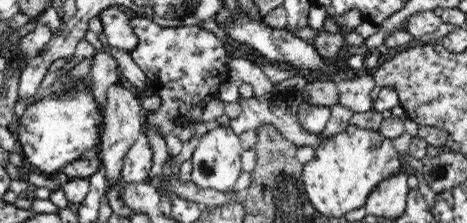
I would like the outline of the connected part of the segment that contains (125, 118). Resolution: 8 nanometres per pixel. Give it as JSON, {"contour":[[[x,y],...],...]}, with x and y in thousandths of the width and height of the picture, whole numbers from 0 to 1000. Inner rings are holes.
{"contour":[[[242,381],[231,395],[227,422],[227,480],[223,493],[221,587],[216,610],[221,650],[216,664],[216,717],[229,771],[231,830],[255,803],[259,749],[276,668],[289,646],[298,601],[306,596],[308,547],[302,520],[302,471],[293,448],[298,422],[274,390]]]}

